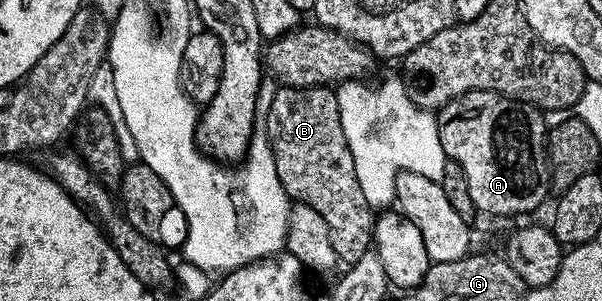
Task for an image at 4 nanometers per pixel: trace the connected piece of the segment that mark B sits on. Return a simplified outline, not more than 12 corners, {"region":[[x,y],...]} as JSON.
{"region":[[276,90],[265,133],[289,199],[311,206],[347,266],[375,216],[337,93]]}

